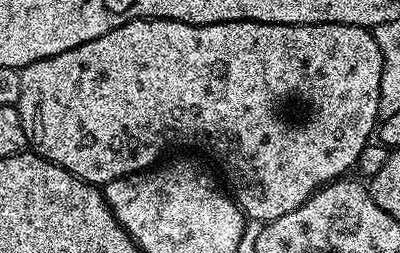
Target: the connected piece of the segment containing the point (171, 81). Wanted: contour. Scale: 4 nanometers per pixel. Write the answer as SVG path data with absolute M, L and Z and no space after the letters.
M131 20L114 30L110 30L106 34L102 34L102 38L94 38L82 46L76 46L74 50L68 50L62 54L54 54L50 58L42 58L38 62L30 62L25 68L19 69L20 102L18 111L22 118L25 141L29 145L37 144L37 146L32 145L35 146L34 151L37 156L42 156L45 160L49 160L50 163L62 166L79 180L85 180L88 184L95 184L97 186L121 180L124 176L133 176L136 172L142 172L153 167L161 159L159 156L167 148L180 148L183 144L205 144L206 147L213 148L216 151L217 158L224 163L224 168L228 171L228 180L232 183L233 190L231 189L231 191L234 193L236 203L240 205L241 212L249 220L258 219L267 222L282 218L282 214L286 214L290 210L302 206L309 200L317 188L322 188L325 184L337 179L336 152L347 150L348 144L344 140L358 135L359 132L368 132L371 128L373 131L377 127L378 109L380 107L380 75L382 74L383 65L382 50L378 50L378 42L375 35L369 29L360 28L356 24L267 24L266 22L254 22L253 20L235 20L234 22L218 22L217 24L187 24L186 22L178 22L177 20Z

